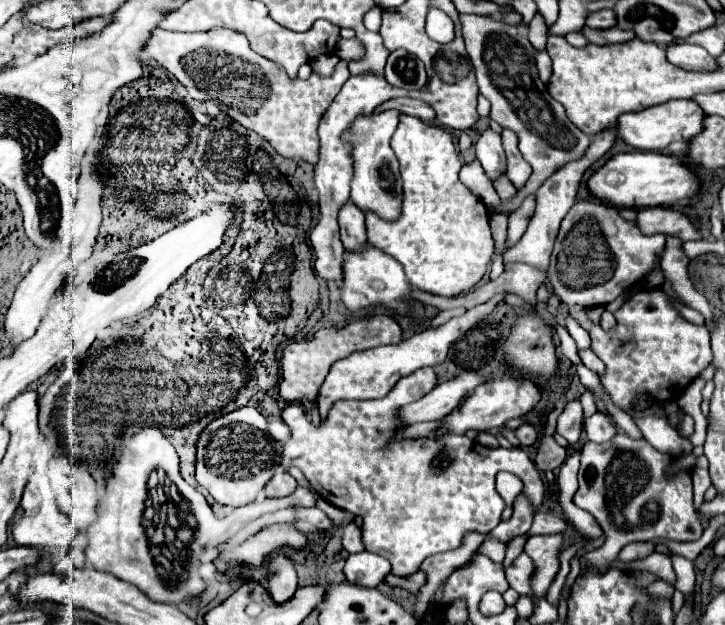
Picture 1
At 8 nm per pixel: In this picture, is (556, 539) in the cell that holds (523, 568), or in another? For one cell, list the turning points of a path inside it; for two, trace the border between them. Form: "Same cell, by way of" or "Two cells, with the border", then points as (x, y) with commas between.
Two cells, with the border (524, 552), (527, 552), (528, 556), (532, 557), (535, 566), (535, 574), (532, 578), (531, 583), (533, 593), (535, 594), (535, 596)

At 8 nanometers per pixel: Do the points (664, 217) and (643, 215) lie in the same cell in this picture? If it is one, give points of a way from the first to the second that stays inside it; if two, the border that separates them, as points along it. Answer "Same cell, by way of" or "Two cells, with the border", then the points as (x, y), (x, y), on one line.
Same cell, by way of (653, 219)

